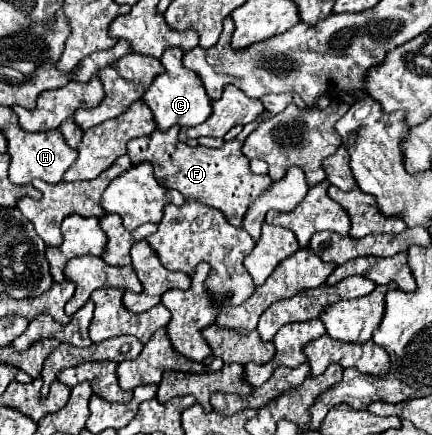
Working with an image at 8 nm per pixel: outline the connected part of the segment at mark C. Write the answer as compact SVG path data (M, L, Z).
M169 48L161 56L161 64L163 64L165 72L153 80L153 84L149 86L149 90L143 96L143 102L153 112L153 120L161 132L165 132L171 126L179 126L179 128L199 126L211 116L211 100L205 94L201 80L195 76L195 72L183 68L181 58L183 58L181 48Z

